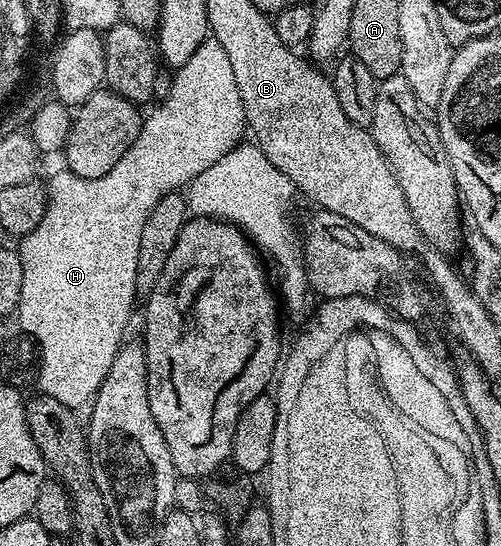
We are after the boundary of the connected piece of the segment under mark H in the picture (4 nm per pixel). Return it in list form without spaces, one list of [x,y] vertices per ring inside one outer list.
[[[211,37],[205,39],[202,45],[198,45],[198,49],[194,49],[194,53],[190,55],[190,61],[186,61],[186,65],[175,68],[173,75],[176,76],[173,77],[172,84],[168,87],[168,96],[149,115],[147,112],[143,116],[140,132],[134,145],[130,145],[130,149],[126,149],[126,153],[122,153],[122,157],[118,157],[118,165],[114,165],[114,169],[110,169],[110,173],[93,179],[78,177],[73,171],[61,169],[52,180],[47,180],[48,204],[44,210],[42,221],[37,223],[36,228],[28,235],[19,240],[18,250],[22,261],[22,297],[20,298],[18,320],[20,319],[20,327],[24,330],[21,332],[27,338],[36,340],[36,346],[40,349],[38,387],[43,394],[54,397],[54,401],[62,401],[62,405],[73,409],[87,408],[95,399],[121,343],[125,342],[124,330],[127,329],[128,322],[132,319],[132,306],[138,302],[136,294],[138,241],[142,241],[142,225],[146,225],[146,217],[150,217],[150,209],[154,209],[154,205],[158,205],[158,201],[162,201],[164,195],[171,195],[187,188],[192,179],[198,177],[198,173],[203,173],[206,169],[210,169],[210,165],[214,165],[214,161],[226,157],[226,153],[230,153],[230,149],[237,147],[246,135],[242,97],[238,93],[238,84],[234,81],[234,68],[230,65],[230,57],[226,57],[226,49],[222,49],[222,45],[218,45],[216,39]]]

